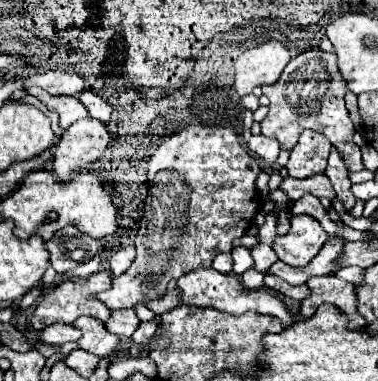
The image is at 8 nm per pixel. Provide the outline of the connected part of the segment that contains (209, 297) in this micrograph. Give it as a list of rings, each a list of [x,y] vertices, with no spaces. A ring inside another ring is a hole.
[[[199,268],[197,272],[189,272],[189,274],[181,276],[177,280],[177,288],[175,290],[169,290],[169,292],[145,302],[145,306],[149,310],[153,310],[155,314],[165,314],[165,312],[177,308],[177,304],[189,304],[189,306],[199,306],[199,308],[213,306],[213,308],[229,312],[229,314],[243,314],[243,312],[253,310],[253,312],[259,312],[259,314],[277,316],[283,322],[283,326],[291,324],[291,314],[287,312],[285,304],[277,296],[273,296],[265,288],[261,288],[261,290],[247,290],[247,288],[243,288],[243,284],[237,280],[235,274],[221,274],[221,272],[211,270],[211,268],[209,270]]]

